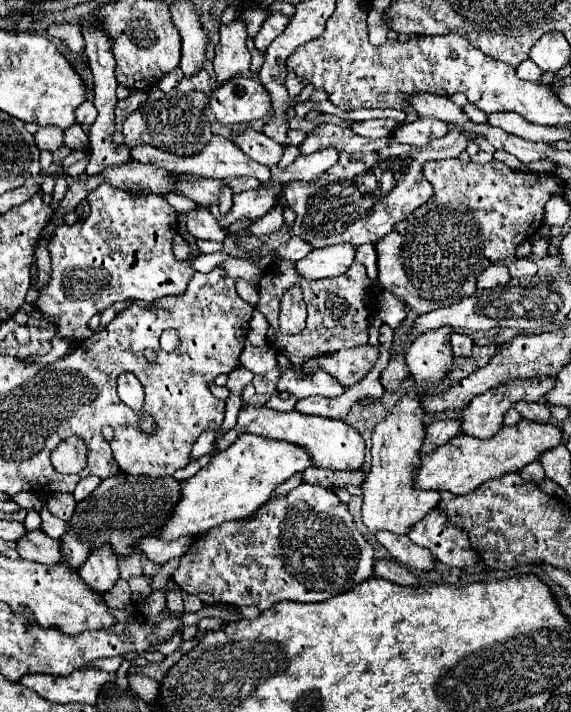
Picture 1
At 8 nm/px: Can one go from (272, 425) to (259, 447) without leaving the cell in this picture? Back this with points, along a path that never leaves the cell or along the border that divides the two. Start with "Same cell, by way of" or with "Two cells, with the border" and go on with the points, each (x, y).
Two cells, with the border (220, 451), (229, 448), (230, 444), (238, 436), (245, 433), (271, 438), (272, 440), (291, 442), (296, 446), (301, 446), (304, 450)

